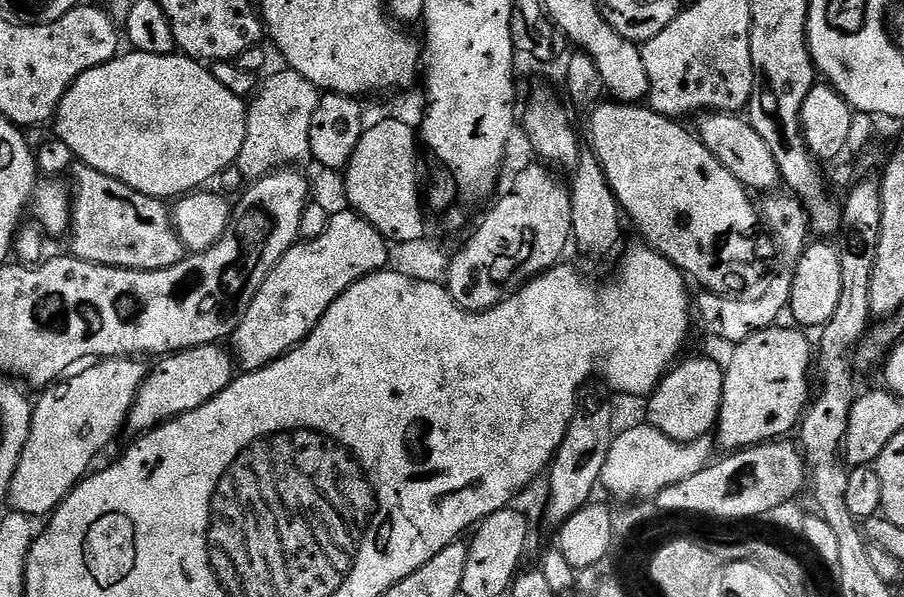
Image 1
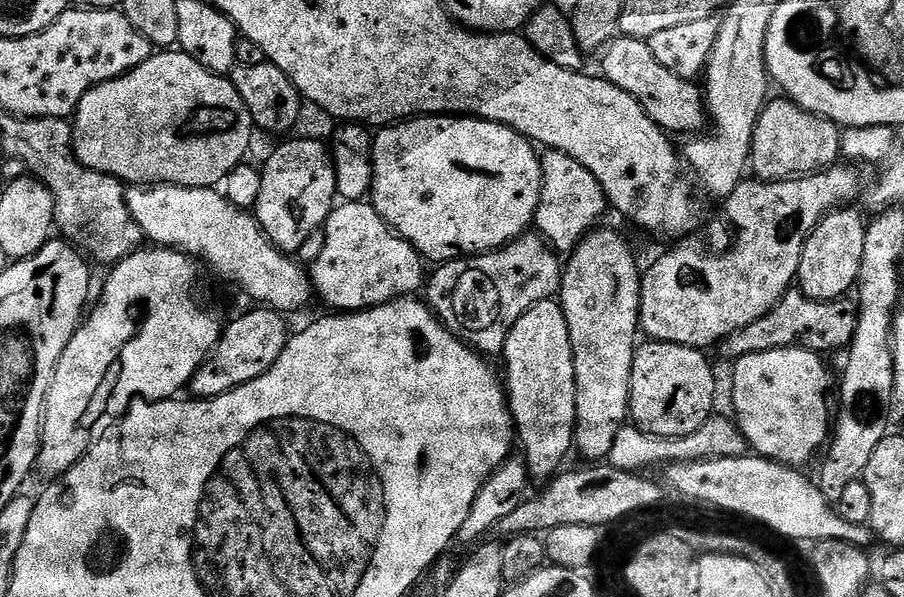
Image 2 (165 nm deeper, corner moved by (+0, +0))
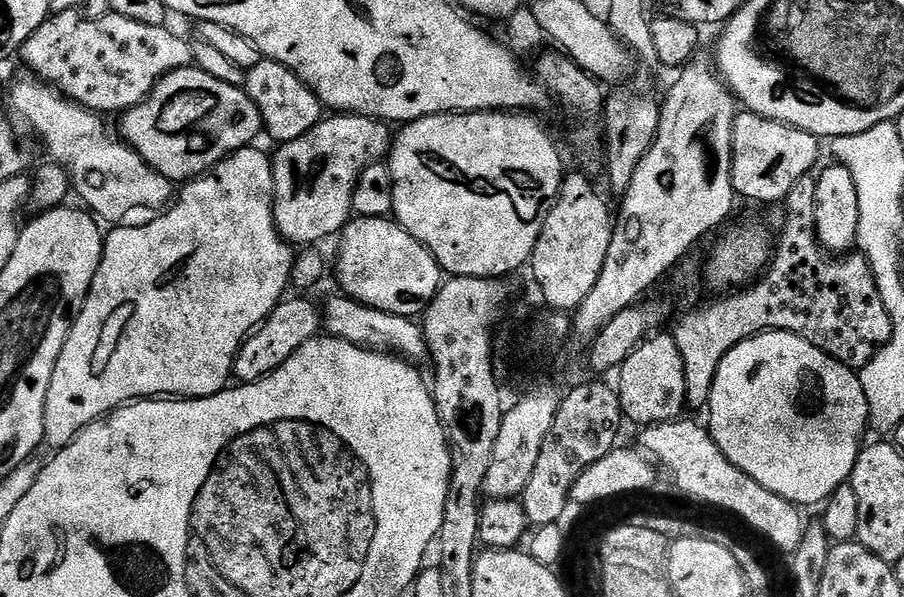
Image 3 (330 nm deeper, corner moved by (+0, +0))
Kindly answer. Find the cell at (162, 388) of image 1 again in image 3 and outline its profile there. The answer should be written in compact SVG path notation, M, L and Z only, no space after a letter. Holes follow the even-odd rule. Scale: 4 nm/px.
M285 298L281 300L276 309L256 327L250 335L244 339L244 345L238 350L236 355L236 366L234 376L239 383L253 384L255 380L266 378L290 354L294 354L306 342L310 342L322 328L322 312L308 300L291 300Z

